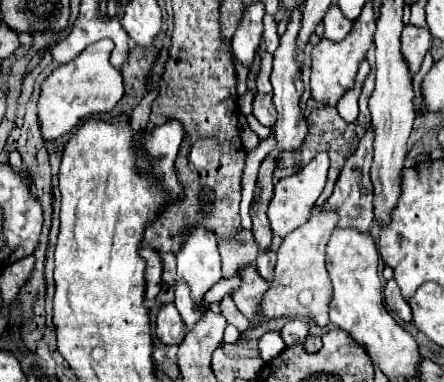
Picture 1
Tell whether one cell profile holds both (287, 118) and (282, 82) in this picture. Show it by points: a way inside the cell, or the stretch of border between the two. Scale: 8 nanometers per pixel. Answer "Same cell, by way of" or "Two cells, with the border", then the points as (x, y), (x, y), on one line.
Same cell, by way of (287, 92)

